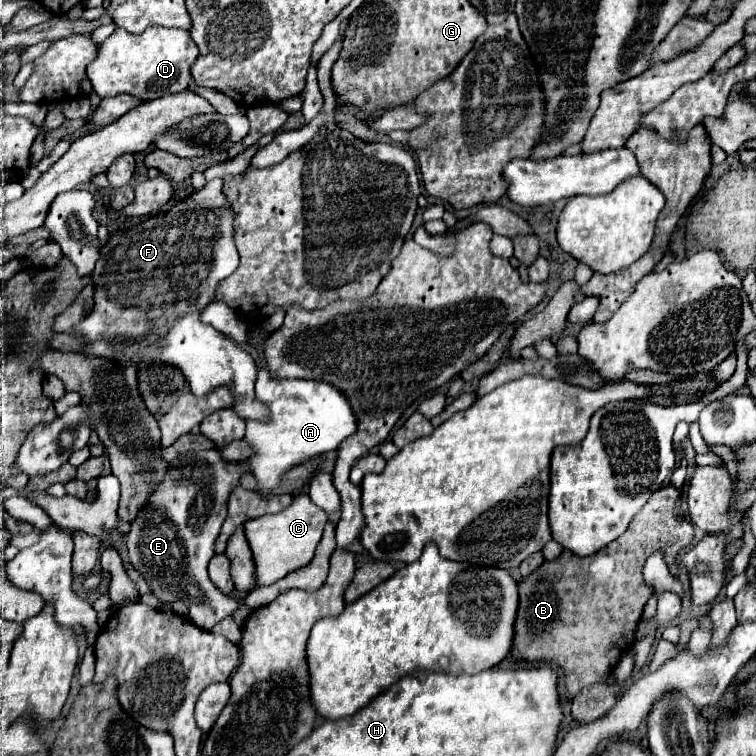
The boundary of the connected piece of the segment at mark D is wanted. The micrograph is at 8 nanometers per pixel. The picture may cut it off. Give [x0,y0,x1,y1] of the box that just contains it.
[87,27,199,101]

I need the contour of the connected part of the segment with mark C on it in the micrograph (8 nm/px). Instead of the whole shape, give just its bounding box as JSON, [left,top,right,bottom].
[245,495,327,585]

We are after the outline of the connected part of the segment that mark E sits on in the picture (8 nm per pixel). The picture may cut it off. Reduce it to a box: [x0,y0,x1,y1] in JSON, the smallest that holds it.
[127,449,247,631]

